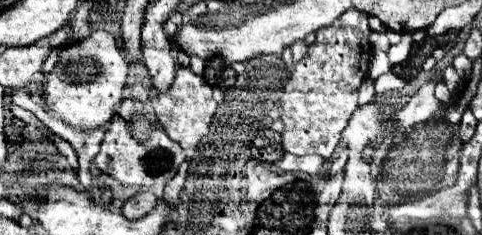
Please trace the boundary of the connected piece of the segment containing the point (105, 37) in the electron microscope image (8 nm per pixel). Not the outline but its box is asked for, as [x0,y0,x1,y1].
[43,30,129,130]

